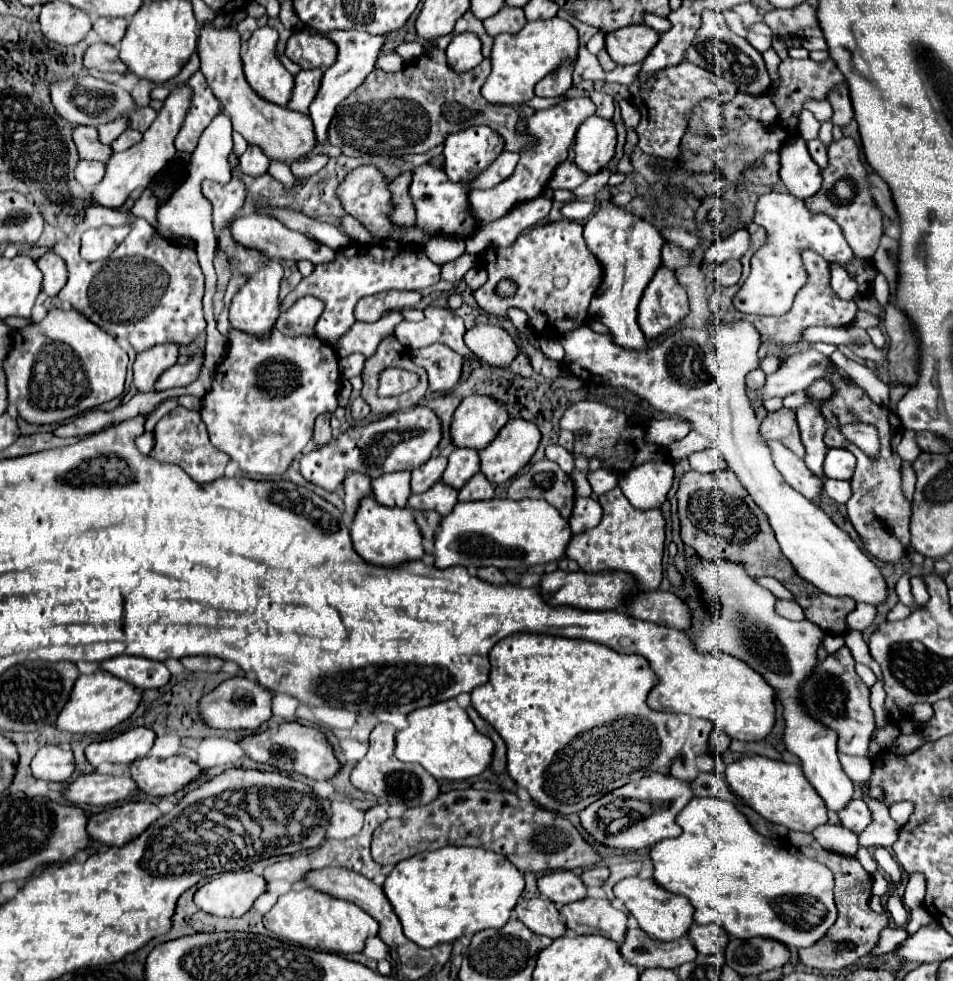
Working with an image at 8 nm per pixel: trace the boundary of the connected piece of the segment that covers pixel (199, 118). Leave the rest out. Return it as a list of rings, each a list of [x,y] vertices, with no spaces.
[[[198,70],[186,80],[188,88],[192,88],[190,108],[186,112],[186,120],[178,132],[174,146],[178,152],[192,152],[198,146],[198,138],[206,130],[206,126],[220,114],[220,102],[212,94],[206,84],[204,74]]]

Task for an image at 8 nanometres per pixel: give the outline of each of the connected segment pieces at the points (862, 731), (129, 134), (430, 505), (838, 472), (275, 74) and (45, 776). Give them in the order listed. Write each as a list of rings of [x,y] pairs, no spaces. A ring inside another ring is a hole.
[[[846,646],[834,654],[828,654],[800,684],[798,700],[810,718],[838,734],[838,752],[850,756],[866,756],[870,736],[874,732],[874,712],[870,708],[870,690],[854,672],[854,664],[856,662]]]
[[[128,129],[122,133],[111,144],[111,148],[114,152],[120,152],[131,147],[131,145],[140,142],[142,139],[142,133],[137,130]]]
[[[436,482],[430,490],[426,490],[424,494],[412,494],[408,500],[408,506],[412,510],[436,510],[442,516],[446,516],[454,504],[458,502],[458,490],[444,484],[444,482]]]
[[[832,448],[826,454],[826,462],[824,462],[824,474],[828,478],[836,478],[836,480],[850,480],[856,468],[856,458],[852,452],[848,452],[846,448]]]
[[[258,28],[248,40],[248,50],[242,56],[242,62],[246,80],[258,96],[278,106],[286,106],[288,96],[292,94],[294,78],[278,60],[276,44],[278,32],[274,28]]]
[[[44,746],[32,758],[32,774],[46,782],[64,782],[74,772],[72,750],[58,746]]]

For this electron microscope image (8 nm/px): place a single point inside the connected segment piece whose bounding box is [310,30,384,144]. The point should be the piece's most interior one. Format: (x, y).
(357, 52)

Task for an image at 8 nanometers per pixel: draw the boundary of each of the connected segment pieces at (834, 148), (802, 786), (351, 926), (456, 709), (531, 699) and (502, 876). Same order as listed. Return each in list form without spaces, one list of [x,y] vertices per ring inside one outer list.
[[[842,138],[828,146],[828,156],[830,164],[822,172],[822,188],[806,200],[806,208],[814,214],[826,214],[838,222],[854,256],[860,260],[872,260],[882,236],[882,212],[876,208],[872,196],[868,196],[868,172],[864,166],[862,150],[852,138]]]
[[[746,756],[728,766],[726,780],[750,808],[774,824],[782,824],[796,832],[812,832],[816,826],[828,820],[824,800],[806,780],[798,764],[786,764],[764,756]]]
[[[308,886],[282,894],[276,906],[264,914],[264,926],[280,940],[288,940],[312,950],[328,950],[334,954],[362,952],[366,938],[378,934],[376,920],[360,906],[348,900],[332,898]]]
[[[446,700],[408,714],[408,726],[396,732],[396,758],[420,764],[436,780],[468,780],[490,768],[494,744],[482,736],[458,702]]]
[[[512,634],[512,636],[508,636],[508,638],[504,638],[504,640],[500,640],[494,648],[492,648],[492,652],[490,652],[490,664],[492,664],[492,670],[490,670],[490,680],[486,682],[486,684],[482,684],[482,686],[478,686],[478,688],[474,688],[472,690],[472,706],[474,706],[474,710],[502,736],[502,740],[506,742],[506,770],[508,770],[508,774],[510,774],[510,778],[520,786],[520,788],[526,788],[528,792],[530,792],[530,796],[532,796],[532,800],[536,802],[536,804],[540,804],[540,806],[544,806],[544,808],[548,808],[548,810],[552,810],[552,812],[558,812],[558,814],[572,814],[572,812],[582,812],[584,808],[588,808],[592,802],[596,802],[596,800],[600,800],[602,796],[606,796],[608,792],[612,792],[612,790],[616,790],[616,788],[620,788],[620,786],[624,786],[624,784],[628,784],[628,782],[636,782],[636,780],[640,780],[640,778],[644,778],[644,776],[648,776],[650,772],[660,772],[660,774],[670,774],[670,766],[672,766],[672,762],[676,760],[676,758],[680,758],[680,754],[682,754],[683,746],[685,742],[687,744],[694,744],[696,740],[698,742],[702,742],[702,738],[700,738],[700,730],[693,730],[693,725],[699,719],[703,718],[692,718],[692,716],[688,716],[688,714],[672,714],[672,712],[656,712],[656,710],[650,710],[648,708],[648,704],[646,704],[646,692],[656,684],[656,674],[652,672],[652,668],[650,668],[650,664],[648,664],[648,660],[644,660],[644,656],[638,656],[638,654],[632,654],[632,656],[626,656],[626,654],[618,654],[618,652],[614,652],[614,650],[610,650],[608,646],[604,646],[604,644],[596,644],[596,642],[586,642],[586,640],[572,640],[572,638],[554,638],[554,636],[534,636],[534,634]]]
[[[440,848],[432,852],[422,852],[420,856],[412,856],[394,866],[384,882],[384,894],[390,900],[396,916],[402,922],[406,938],[416,942],[422,948],[432,948],[436,944],[454,942],[460,936],[472,936],[486,928],[502,928],[510,910],[516,906],[518,896],[524,890],[524,876],[512,864],[494,852],[484,848]]]

